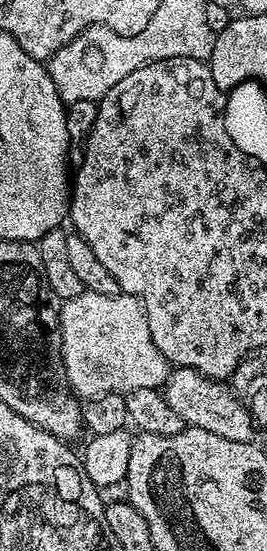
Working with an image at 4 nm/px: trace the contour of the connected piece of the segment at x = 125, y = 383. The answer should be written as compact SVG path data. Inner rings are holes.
M83 291L80 295L76 295L76 299L62 302L60 323L62 366L66 368L66 377L79 398L125 395L141 389L161 390L165 386L172 366L152 339L150 320L146 318L146 309L138 298L123 292L116 295L96 295Z

